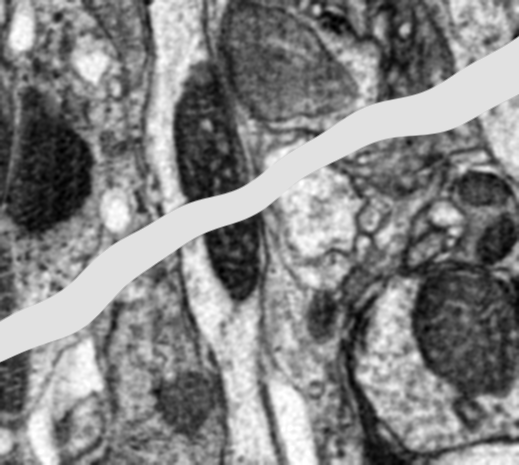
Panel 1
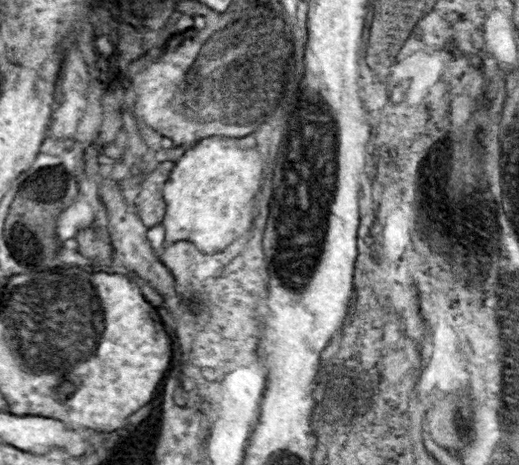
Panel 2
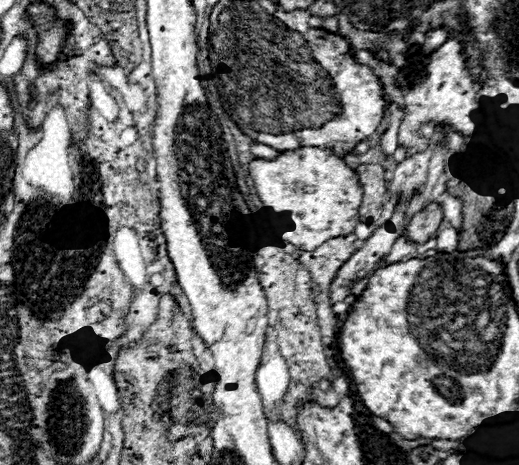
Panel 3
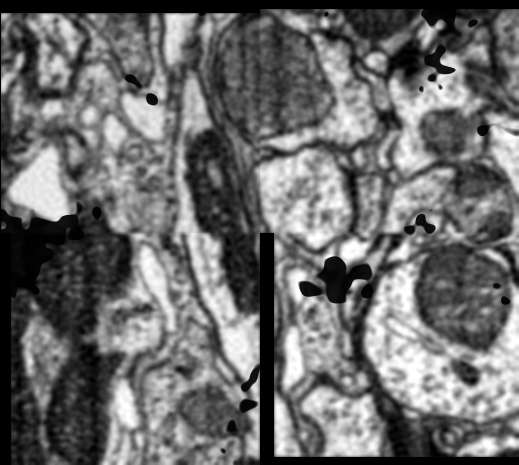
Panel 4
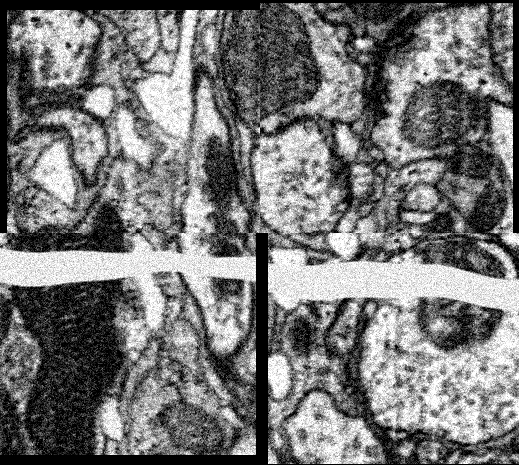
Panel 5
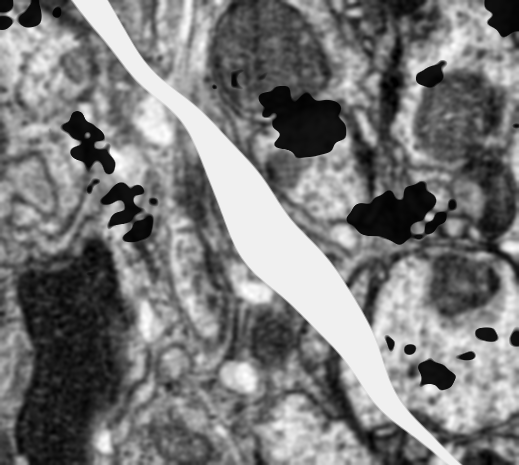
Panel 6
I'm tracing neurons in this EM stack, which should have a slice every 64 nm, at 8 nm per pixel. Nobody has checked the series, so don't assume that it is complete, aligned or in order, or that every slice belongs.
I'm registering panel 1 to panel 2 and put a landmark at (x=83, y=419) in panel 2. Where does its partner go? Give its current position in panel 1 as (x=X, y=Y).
(x=450, y=442)

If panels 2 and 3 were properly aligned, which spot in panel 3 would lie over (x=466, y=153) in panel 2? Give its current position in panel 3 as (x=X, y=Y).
(x=53, y=151)

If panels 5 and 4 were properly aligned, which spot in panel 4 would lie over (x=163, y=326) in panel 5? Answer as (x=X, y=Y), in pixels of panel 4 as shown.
(x=185, y=335)

